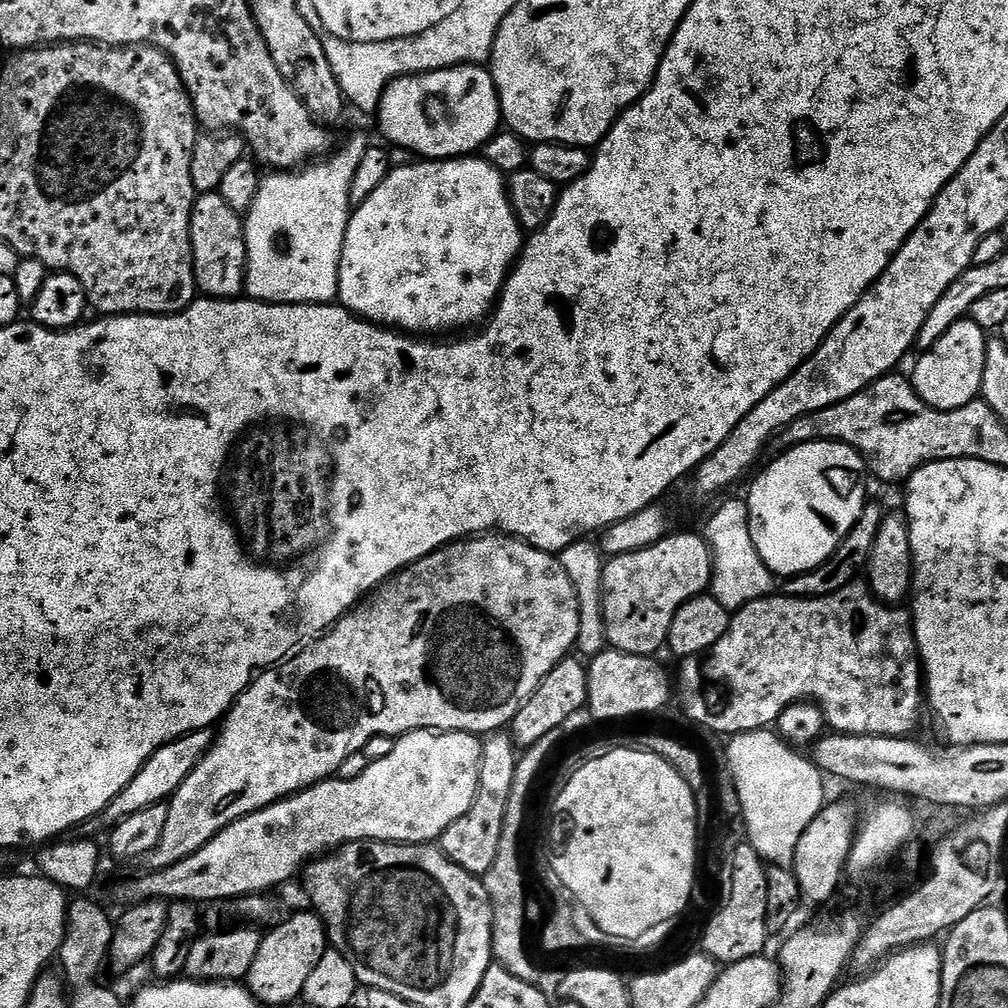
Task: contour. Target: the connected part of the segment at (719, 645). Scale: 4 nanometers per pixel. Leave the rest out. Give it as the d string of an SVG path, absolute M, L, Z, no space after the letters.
M853 582L848 584L842 590L838 590L834 594L829 596L823 596L822 598L805 598L802 596L786 596L783 594L773 594L771 596L764 596L760 600L755 600L750 602L745 606L745 608L739 608L735 614L728 621L728 629L726 634L722 634L722 638L718 638L718 642L714 646L710 646L708 652L704 652L700 656L685 656L679 661L680 664L680 680L678 676L678 700L684 703L684 712L693 720L696 724L701 724L704 728L709 728L712 732L721 732L724 738L731 738L742 734L743 732L759 732L761 730L768 730L775 725L776 720L782 714L782 710L786 710L786 706L791 704L798 704L801 702L811 702L819 706L824 715L827 727L831 729L832 732L845 732L846 734L854 734L855 736L861 736L862 734L874 734L875 736L907 736L911 737L912 732L920 724L920 711L923 713L926 708L926 681L924 678L924 670L920 662L920 652L916 649L916 629L912 622L911 611L904 606L889 606L883 604L882 601L872 593L872 589L868 587L867 583L864 582Z

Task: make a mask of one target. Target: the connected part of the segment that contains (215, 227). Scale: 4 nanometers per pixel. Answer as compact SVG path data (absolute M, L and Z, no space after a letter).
M219 191L197 195L192 205L190 222L192 239L192 269L196 275L196 287L205 297L231 300L245 291L244 266L248 263L248 251L244 241L244 221L241 213L230 210Z

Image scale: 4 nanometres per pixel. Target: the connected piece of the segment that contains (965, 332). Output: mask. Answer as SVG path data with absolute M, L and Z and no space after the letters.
M970 318L954 322L938 342L927 350L921 351L916 369L910 373L912 389L932 408L940 412L958 410L971 400L980 396L982 370L986 370L986 346L989 337L983 328L978 327Z

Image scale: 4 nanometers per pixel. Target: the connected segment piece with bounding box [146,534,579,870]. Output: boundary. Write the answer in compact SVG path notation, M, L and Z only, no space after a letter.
M481 534L467 540L454 540L444 548L426 554L426 558L406 565L401 572L396 572L389 580L372 589L351 612L346 613L327 632L305 643L295 654L261 671L253 679L219 725L220 732L218 728L208 753L194 766L194 770L190 770L186 782L182 782L182 786L178 786L171 800L167 801L166 826L162 829L156 847L146 857L147 867L159 870L174 866L182 862L182 858L193 856L198 849L206 846L206 842L213 840L232 821L249 816L251 812L269 808L271 804L277 804L287 796L294 796L305 788L313 788L322 780L335 777L342 762L346 762L350 754L362 752L363 747L375 736L399 738L405 732L421 732L424 728L431 728L433 732L499 733L503 724L504 727L511 725L514 714L518 714L518 710L530 698L530 694L538 690L542 678L546 678L546 674L550 674L550 670L554 670L554 666L558 666L558 662L575 649L578 626L579 602L569 575L553 553L544 552L541 548L529 544L527 540L518 540L515 536L503 534Z

